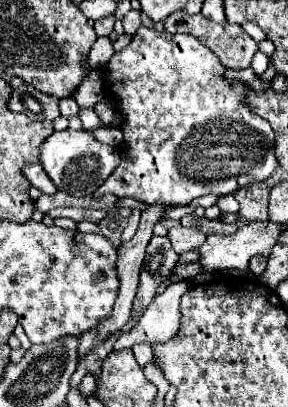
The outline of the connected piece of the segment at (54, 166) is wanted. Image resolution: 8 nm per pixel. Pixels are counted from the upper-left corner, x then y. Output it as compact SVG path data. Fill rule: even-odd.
M66 129L54 131L44 141L44 145L40 147L40 165L60 191L72 195L92 195L120 165L120 153L116 151L116 147L100 143L90 131Z

